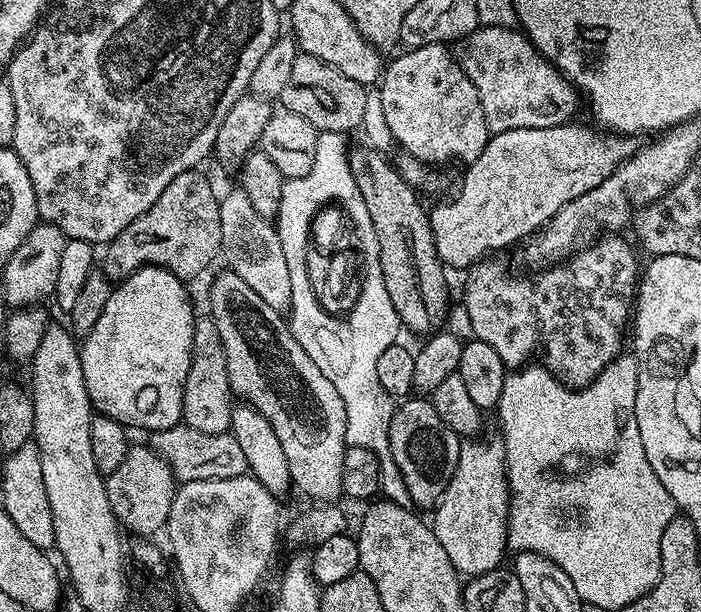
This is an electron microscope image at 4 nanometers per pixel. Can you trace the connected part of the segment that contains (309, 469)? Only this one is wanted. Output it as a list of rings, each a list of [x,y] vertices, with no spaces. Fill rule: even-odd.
[[[224,270],[220,277],[208,288],[208,308],[214,326],[218,326],[218,334],[222,337],[222,346],[226,346],[226,370],[230,378],[230,386],[237,397],[243,398],[258,410],[274,426],[274,434],[282,451],[286,453],[286,462],[290,462],[290,478],[295,491],[305,492],[312,502],[332,502],[335,496],[341,495],[342,458],[346,447],[346,406],[342,406],[342,398],[338,398],[338,390],[334,390],[334,382],[326,378],[314,366],[310,354],[298,346],[288,321],[279,312],[266,306],[254,294],[249,286],[238,278],[238,274]]]

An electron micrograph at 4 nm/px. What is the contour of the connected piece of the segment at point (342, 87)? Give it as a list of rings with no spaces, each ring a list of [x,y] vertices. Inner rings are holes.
[[[297,55],[294,62],[294,70],[290,74],[290,79],[286,81],[286,90],[278,97],[283,111],[298,114],[298,118],[306,118],[320,132],[343,132],[351,133],[351,128],[356,128],[364,120],[364,115],[368,112],[368,96],[365,85],[354,82],[354,78],[346,78],[342,70],[334,70],[326,62],[322,62],[313,56]]]

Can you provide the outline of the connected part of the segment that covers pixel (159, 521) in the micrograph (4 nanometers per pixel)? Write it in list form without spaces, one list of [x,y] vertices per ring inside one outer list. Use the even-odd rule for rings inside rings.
[[[150,446],[129,447],[122,466],[107,473],[104,485],[106,498],[110,498],[110,510],[114,510],[114,518],[125,533],[133,532],[136,538],[152,538],[159,528],[161,531],[167,525],[178,481],[168,463]]]

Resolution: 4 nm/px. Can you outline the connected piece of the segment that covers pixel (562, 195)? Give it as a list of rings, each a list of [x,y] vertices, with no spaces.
[[[576,123],[506,130],[489,135],[482,154],[478,154],[478,158],[474,158],[472,163],[463,169],[464,177],[460,180],[456,197],[452,201],[442,201],[436,209],[428,212],[434,246],[438,250],[441,264],[449,269],[467,270],[477,260],[485,259],[489,254],[498,254],[496,252],[502,248],[527,241],[548,221],[553,220],[558,210],[566,206],[566,202],[574,202],[574,198],[594,190],[594,186],[602,186],[602,182],[610,178],[610,174],[619,164],[625,164],[642,147],[639,135],[605,134],[595,127],[587,128],[584,124]]]

